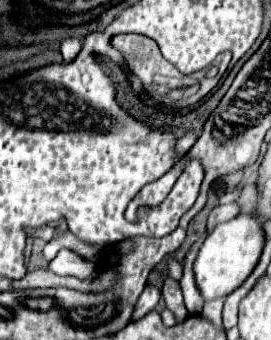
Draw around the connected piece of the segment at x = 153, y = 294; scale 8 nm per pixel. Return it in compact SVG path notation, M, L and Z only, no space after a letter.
M147 286L147 288L143 290L143 294L139 296L135 308L133 308L133 322L135 322L135 320L141 320L145 314L149 314L149 312L157 306L159 296L161 296L161 294L159 294L159 290L157 290L155 286Z

